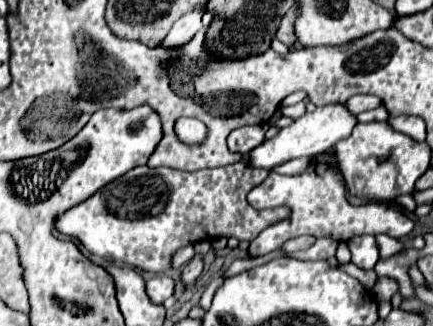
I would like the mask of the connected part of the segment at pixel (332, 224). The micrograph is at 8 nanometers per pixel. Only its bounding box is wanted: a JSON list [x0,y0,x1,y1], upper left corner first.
[248,151,414,257]

